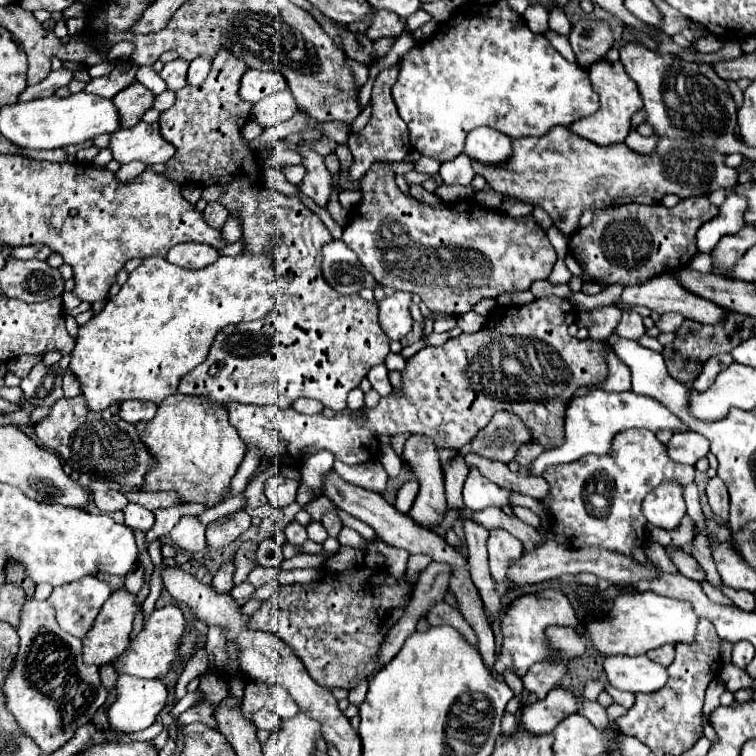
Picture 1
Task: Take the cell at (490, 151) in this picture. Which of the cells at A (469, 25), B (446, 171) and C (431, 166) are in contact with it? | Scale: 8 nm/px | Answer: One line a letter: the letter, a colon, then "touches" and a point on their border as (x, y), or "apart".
A: touches (488, 126)
B: touches (467, 155)
C: apart

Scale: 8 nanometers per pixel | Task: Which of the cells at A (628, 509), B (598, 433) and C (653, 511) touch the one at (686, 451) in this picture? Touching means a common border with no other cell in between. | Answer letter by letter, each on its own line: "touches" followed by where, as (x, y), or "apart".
A: touches (677, 460)
B: touches (682, 432)
C: apart

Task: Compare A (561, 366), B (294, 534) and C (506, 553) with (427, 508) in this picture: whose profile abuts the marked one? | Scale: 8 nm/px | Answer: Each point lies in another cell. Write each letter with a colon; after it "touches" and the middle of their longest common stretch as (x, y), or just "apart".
A: touches (428, 436)
B: apart
C: apart

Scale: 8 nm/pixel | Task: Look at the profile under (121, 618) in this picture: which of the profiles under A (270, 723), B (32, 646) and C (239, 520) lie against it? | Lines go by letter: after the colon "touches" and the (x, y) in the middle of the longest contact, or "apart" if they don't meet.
A: apart
B: touches (82, 657)
C: apart

